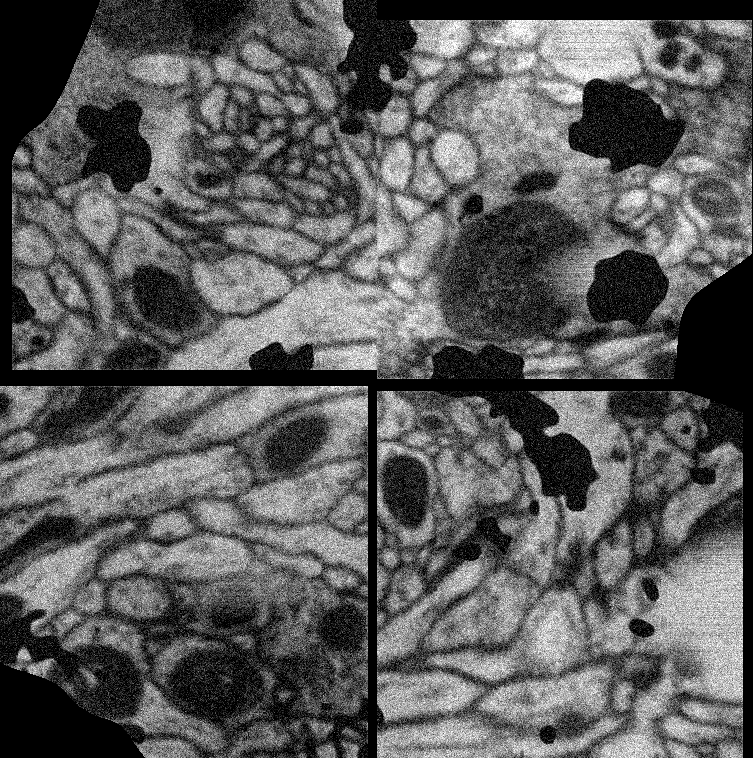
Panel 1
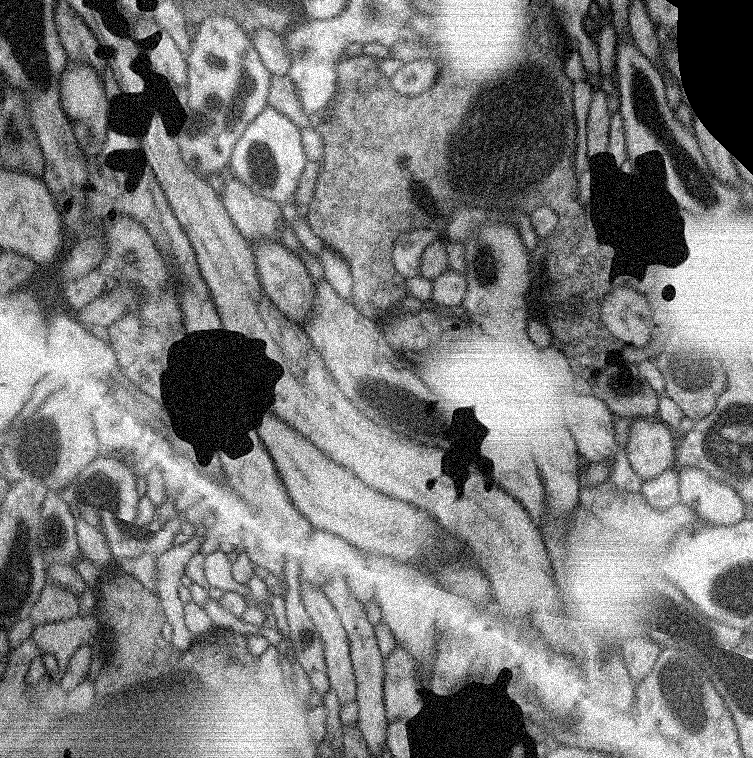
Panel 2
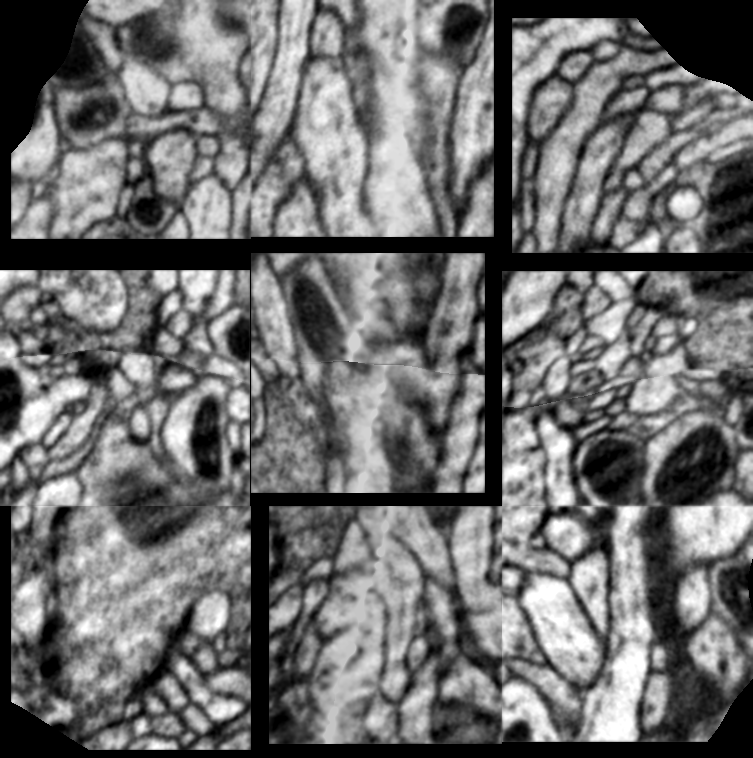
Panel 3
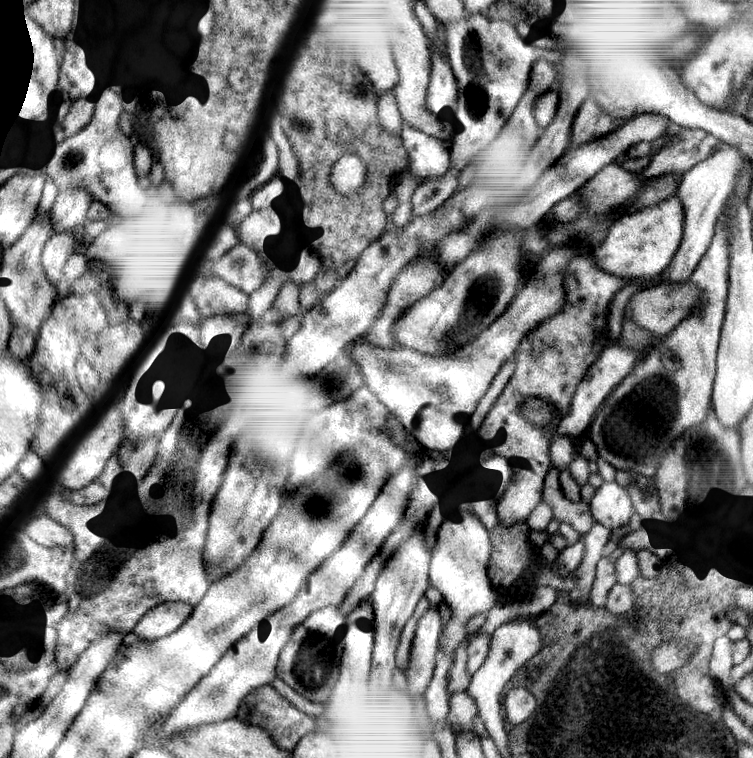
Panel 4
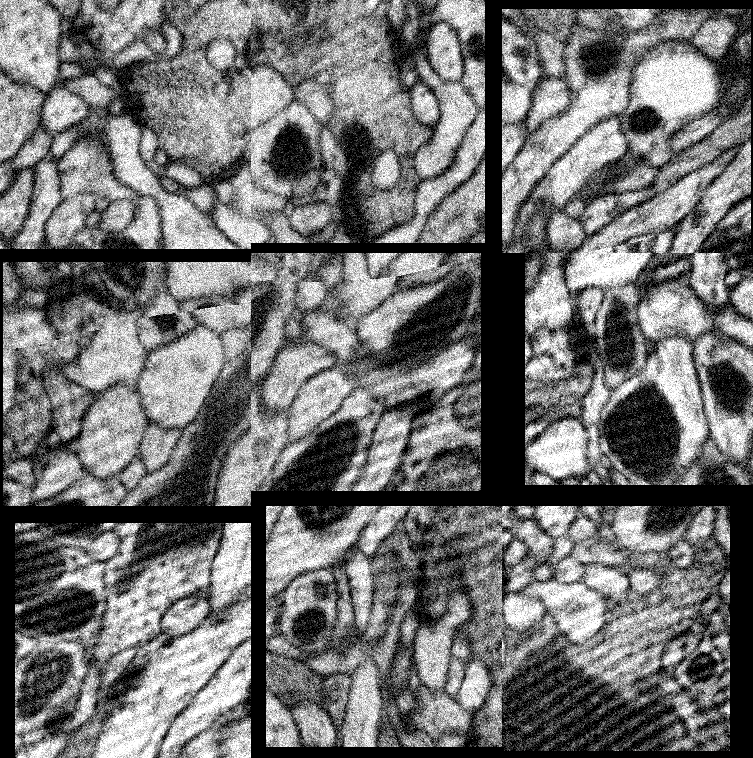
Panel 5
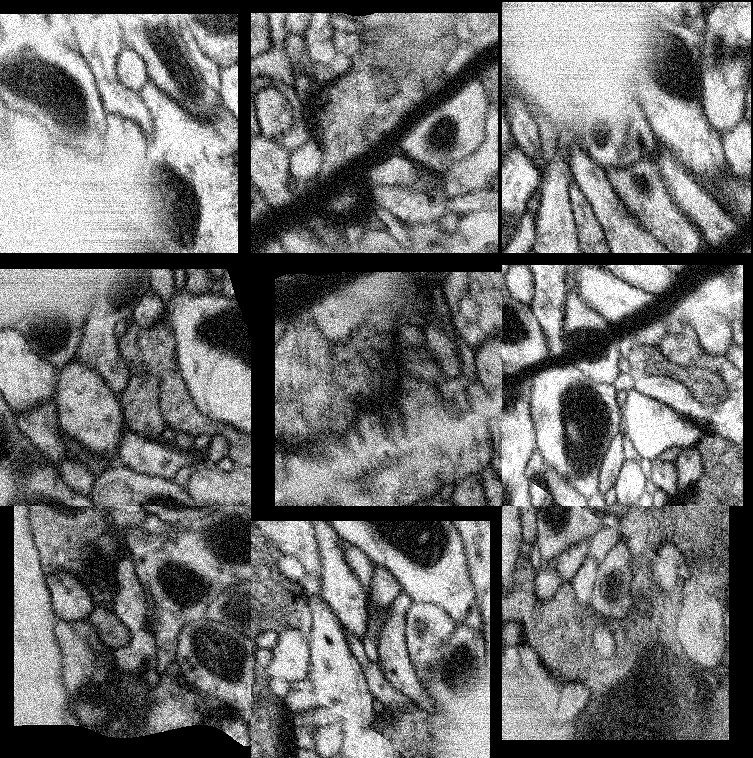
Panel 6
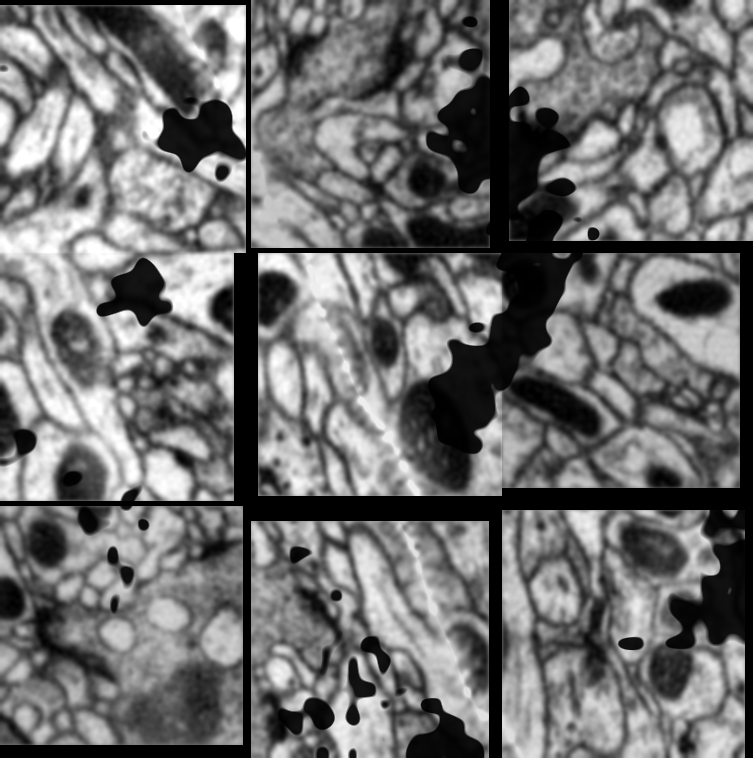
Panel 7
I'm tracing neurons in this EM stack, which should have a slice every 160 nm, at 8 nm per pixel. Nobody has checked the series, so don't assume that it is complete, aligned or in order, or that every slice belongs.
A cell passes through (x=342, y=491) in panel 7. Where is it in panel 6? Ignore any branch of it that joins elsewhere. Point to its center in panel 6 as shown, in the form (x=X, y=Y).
(x=344, y=593)

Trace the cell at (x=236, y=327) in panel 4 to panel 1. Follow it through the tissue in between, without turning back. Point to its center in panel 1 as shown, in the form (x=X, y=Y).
(x=350, y=511)

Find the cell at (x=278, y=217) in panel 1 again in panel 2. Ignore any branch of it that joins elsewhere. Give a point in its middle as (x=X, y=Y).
(x=340, y=670)

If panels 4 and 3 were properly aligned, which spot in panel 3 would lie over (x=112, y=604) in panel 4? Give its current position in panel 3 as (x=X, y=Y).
(x=276, y=52)

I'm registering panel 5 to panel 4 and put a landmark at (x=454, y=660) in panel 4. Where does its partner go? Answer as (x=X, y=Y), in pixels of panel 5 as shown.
(x=440, y=662)

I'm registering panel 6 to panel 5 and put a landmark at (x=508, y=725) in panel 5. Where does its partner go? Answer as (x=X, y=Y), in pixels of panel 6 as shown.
(x=681, y=697)

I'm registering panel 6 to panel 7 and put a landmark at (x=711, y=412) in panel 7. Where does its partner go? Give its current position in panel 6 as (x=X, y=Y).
(x=211, y=453)

